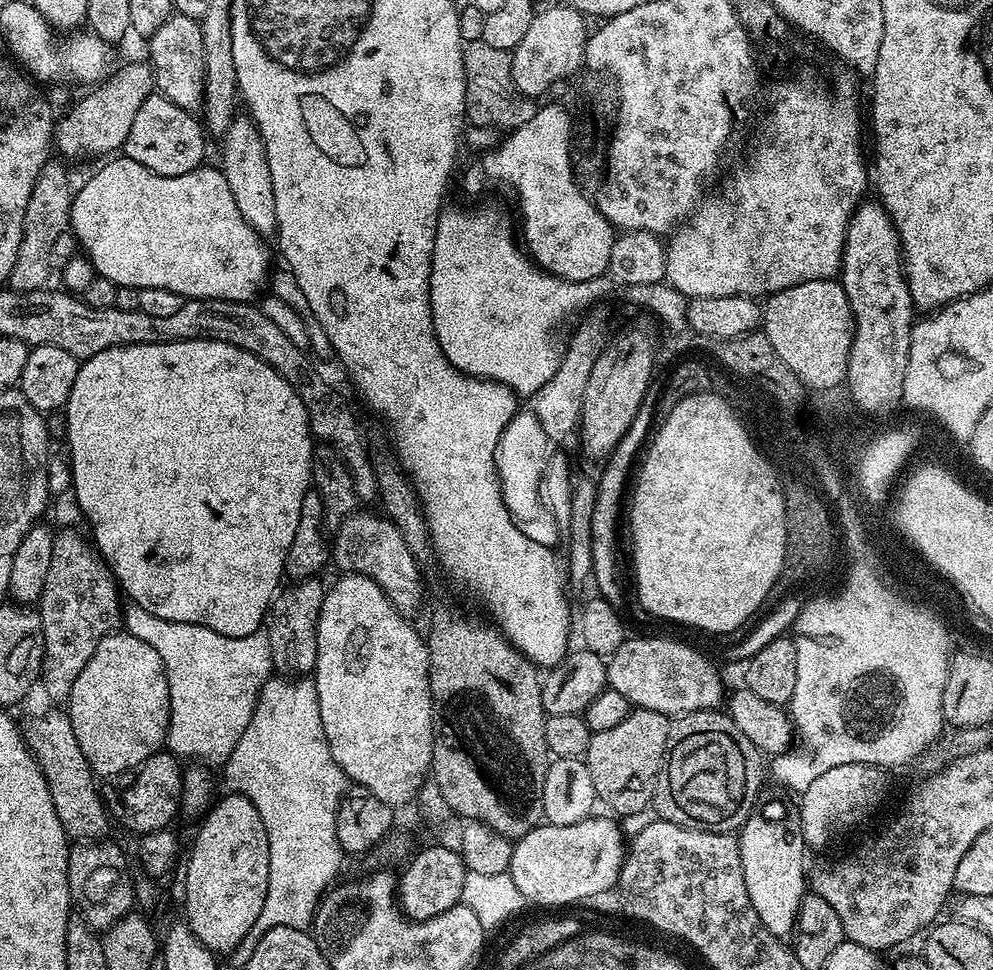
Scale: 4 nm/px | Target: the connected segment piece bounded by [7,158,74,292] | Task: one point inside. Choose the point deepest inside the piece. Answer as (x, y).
(48, 214)

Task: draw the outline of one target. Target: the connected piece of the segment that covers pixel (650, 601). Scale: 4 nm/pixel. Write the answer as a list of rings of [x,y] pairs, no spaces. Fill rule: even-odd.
[[[712,390],[707,391],[705,396],[697,400],[684,400],[684,405],[676,408],[673,421],[663,422],[660,429],[659,427],[655,429],[656,444],[647,445],[643,453],[644,461],[642,461],[642,456],[638,471],[634,476],[636,489],[633,492],[631,489],[630,492],[630,500],[632,496],[632,568],[636,571],[636,596],[640,599],[641,606],[650,615],[657,616],[660,620],[689,624],[690,627],[701,628],[704,632],[732,632],[735,628],[742,627],[763,606],[764,599],[771,594],[780,571],[782,571],[781,576],[785,571],[788,555],[787,518],[790,512],[786,507],[786,496],[782,491],[782,484],[780,488],[781,477],[772,462],[764,465],[764,459],[756,456],[756,448],[748,444],[746,433],[740,432],[740,424],[732,421],[732,416],[736,411],[733,405],[728,405],[722,397],[715,396]]]

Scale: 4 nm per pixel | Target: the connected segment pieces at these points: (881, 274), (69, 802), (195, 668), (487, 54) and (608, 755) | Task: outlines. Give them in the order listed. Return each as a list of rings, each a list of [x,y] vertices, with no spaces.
[[[865,199],[854,210],[848,223],[844,239],[844,253],[840,259],[838,279],[846,290],[846,298],[852,311],[852,349],[848,359],[849,389],[853,405],[862,413],[869,412],[876,418],[879,412],[888,412],[904,398],[904,383],[906,382],[906,366],[910,358],[910,334],[914,323],[912,295],[908,289],[908,279],[904,276],[904,265],[900,250],[900,239],[896,233],[894,222],[883,204],[875,199]]]
[[[63,711],[48,712],[45,716],[36,716],[22,728],[25,744],[32,751],[32,757],[38,762],[50,786],[50,798],[54,798],[54,810],[62,822],[62,830],[72,842],[100,842],[105,839],[110,825],[110,813],[105,797],[100,797],[96,789],[98,777],[93,772],[78,738],[74,738],[74,726]]]
[[[134,603],[123,609],[122,628],[142,638],[162,658],[170,694],[167,751],[184,762],[223,766],[238,746],[242,730],[250,726],[262,686],[273,673],[268,632],[261,628],[242,638],[230,638],[206,626],[158,618]]]
[[[481,40],[465,43],[463,50],[466,82],[464,111],[467,123],[477,128],[491,126],[496,130],[511,130],[522,126],[522,122],[530,122],[530,118],[534,118],[538,104],[535,99],[523,96],[514,86],[511,52],[494,50],[494,46],[486,46],[486,42]]]
[[[632,708],[618,726],[610,730],[593,732],[590,738],[590,746],[584,751],[583,761],[590,770],[590,782],[594,782],[596,799],[601,805],[609,808],[609,813],[623,818],[630,814],[638,814],[645,811],[651,805],[652,796],[656,792],[658,774],[664,765],[666,754],[666,738],[668,737],[669,717],[658,714],[658,710],[646,710],[645,708]]]

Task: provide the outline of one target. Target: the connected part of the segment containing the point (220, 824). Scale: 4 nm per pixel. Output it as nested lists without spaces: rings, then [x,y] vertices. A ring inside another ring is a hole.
[[[224,794],[224,797],[217,799],[215,803],[209,807],[206,815],[199,821],[200,829],[196,832],[196,841],[192,844],[192,853],[188,856],[188,869],[184,872],[184,912],[186,923],[205,946],[211,952],[217,954],[230,954],[238,946],[238,942],[244,940],[246,934],[250,934],[250,926],[254,926],[254,922],[258,922],[258,914],[262,914],[262,906],[266,902],[266,890],[268,889],[268,879],[270,878],[270,846],[266,838],[266,826],[262,826],[262,818],[258,814],[258,810],[254,810],[254,802],[250,802],[244,796],[235,794]]]

